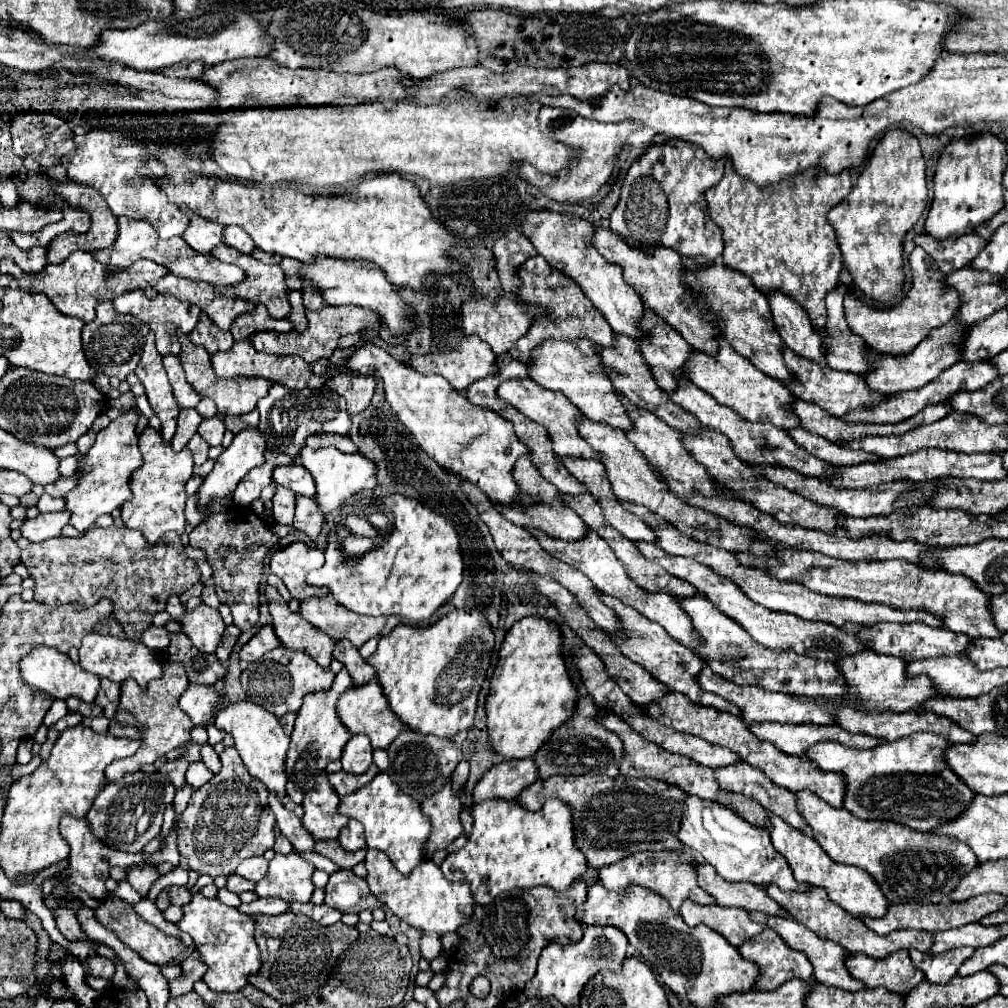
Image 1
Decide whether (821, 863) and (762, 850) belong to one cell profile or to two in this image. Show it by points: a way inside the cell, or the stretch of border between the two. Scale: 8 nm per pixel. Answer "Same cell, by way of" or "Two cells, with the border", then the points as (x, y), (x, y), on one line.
Two cells, with the border (770, 831), (773, 848), (781, 856), (785, 857), (785, 860), (787, 860), (791, 867), (795, 880), (810, 884), (812, 887)

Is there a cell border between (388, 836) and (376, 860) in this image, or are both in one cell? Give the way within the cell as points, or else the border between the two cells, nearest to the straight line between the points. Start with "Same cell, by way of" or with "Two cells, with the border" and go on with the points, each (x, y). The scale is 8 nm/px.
Two cells, with the border (367, 849), (382, 850), (391, 859), (396, 869), (404, 875), (409, 875), (426, 859)

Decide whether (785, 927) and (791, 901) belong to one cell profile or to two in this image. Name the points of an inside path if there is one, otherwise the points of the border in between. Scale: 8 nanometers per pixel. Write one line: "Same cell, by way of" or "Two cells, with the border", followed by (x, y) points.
Two cells, with the border (792, 917), (799, 924), (803, 924), (803, 926), (815, 932), (819, 938), (832, 940), (839, 944), (839, 946), (843, 946), (850, 953)

